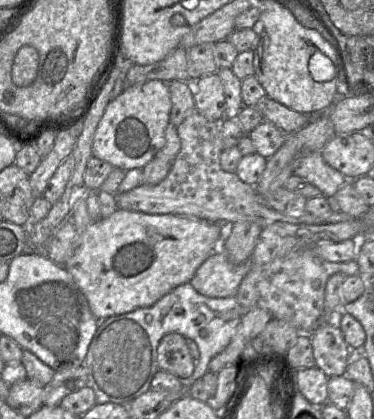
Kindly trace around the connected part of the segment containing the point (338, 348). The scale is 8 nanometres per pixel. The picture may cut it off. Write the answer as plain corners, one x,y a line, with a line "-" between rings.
320,323
310,334
316,367
328,377
346,375
346,369
353,357
353,351
345,342
344,336
337,323

